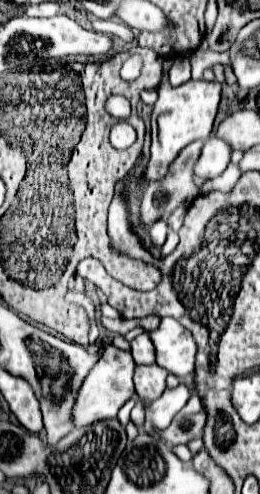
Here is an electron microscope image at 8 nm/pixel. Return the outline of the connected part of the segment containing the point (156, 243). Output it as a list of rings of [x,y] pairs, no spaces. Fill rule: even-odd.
[[[158,220],[150,229],[150,238],[153,247],[161,247],[167,238],[168,226],[158,226]]]

